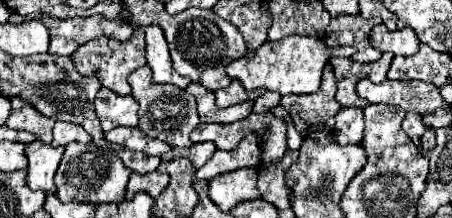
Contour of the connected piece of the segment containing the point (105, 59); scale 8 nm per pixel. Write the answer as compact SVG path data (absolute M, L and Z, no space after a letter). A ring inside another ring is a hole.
M135 29L127 41L117 41L117 39L107 39L107 37L91 39L89 43L81 45L73 53L71 59L73 59L73 63L81 75L87 75L87 77L93 75L101 81L103 87L107 87L119 95L129 95L131 93L131 87L127 81L129 73L147 63L145 61L145 33L141 29Z

